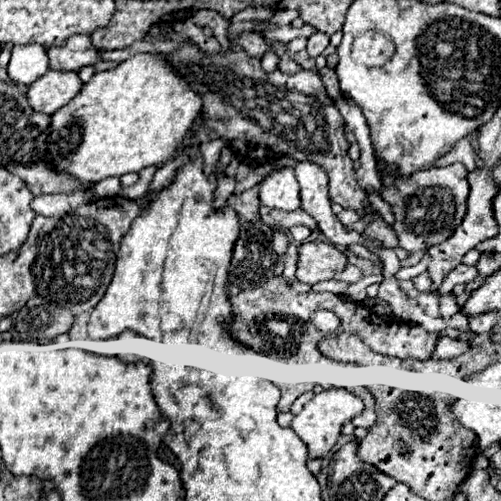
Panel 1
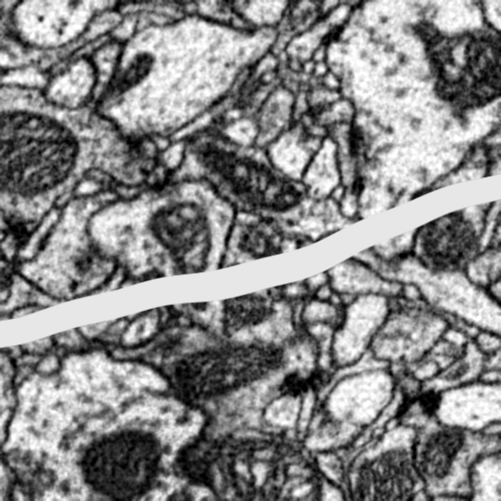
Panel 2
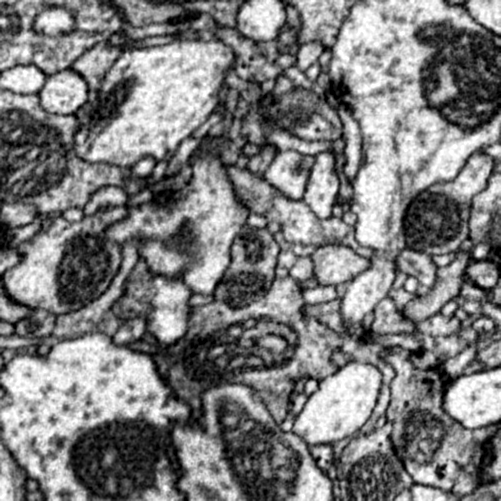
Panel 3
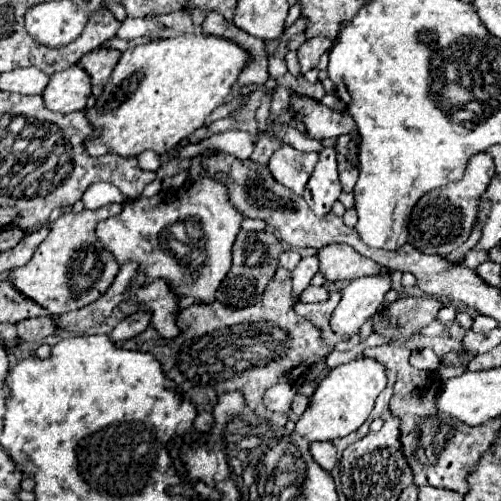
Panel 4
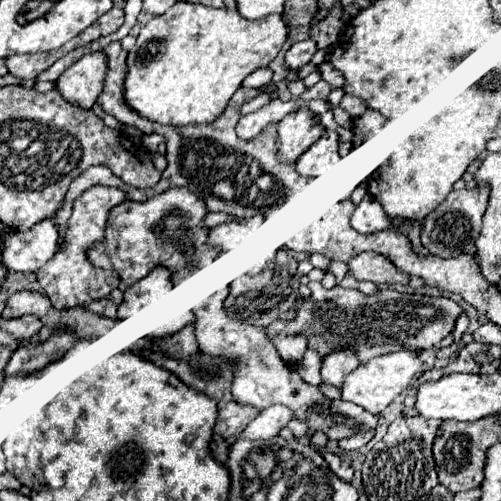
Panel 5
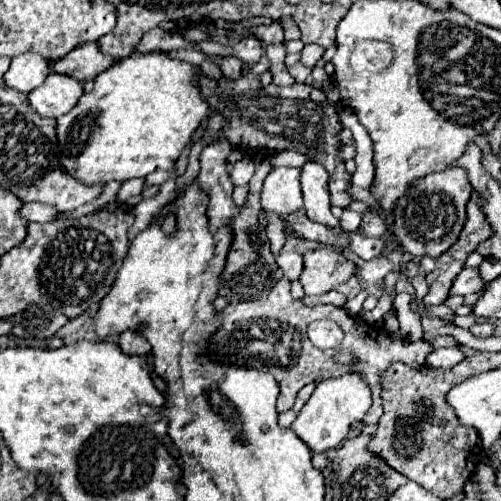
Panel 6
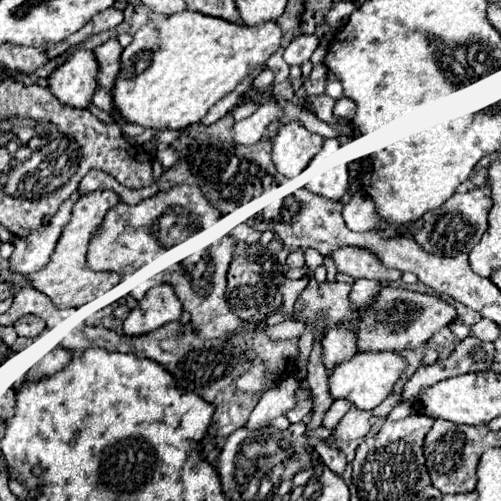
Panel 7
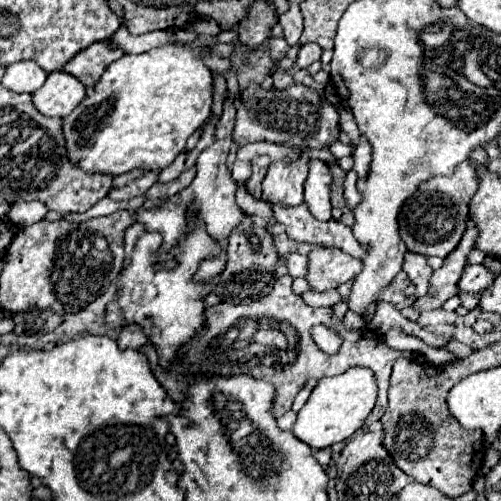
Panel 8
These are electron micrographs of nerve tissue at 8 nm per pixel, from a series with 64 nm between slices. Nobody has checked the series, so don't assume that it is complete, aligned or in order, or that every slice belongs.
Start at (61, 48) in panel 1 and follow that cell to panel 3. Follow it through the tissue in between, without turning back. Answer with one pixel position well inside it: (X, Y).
(92, 66)

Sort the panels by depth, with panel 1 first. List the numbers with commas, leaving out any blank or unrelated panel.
1, 6, 8, 3, 4, 2, 7, 5

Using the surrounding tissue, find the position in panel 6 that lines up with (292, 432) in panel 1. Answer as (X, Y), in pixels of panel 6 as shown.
(292, 429)

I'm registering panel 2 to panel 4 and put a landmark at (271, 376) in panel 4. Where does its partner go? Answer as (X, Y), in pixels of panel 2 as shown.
(275, 390)

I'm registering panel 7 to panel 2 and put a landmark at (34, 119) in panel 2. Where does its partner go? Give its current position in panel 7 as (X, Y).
(32, 119)

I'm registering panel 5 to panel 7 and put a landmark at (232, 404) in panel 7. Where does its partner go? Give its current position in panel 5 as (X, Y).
(235, 408)

